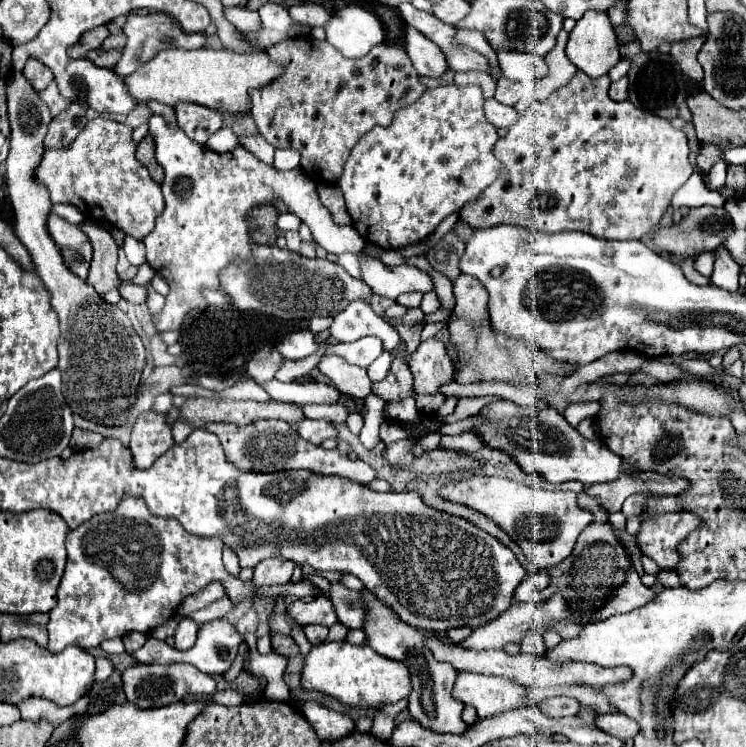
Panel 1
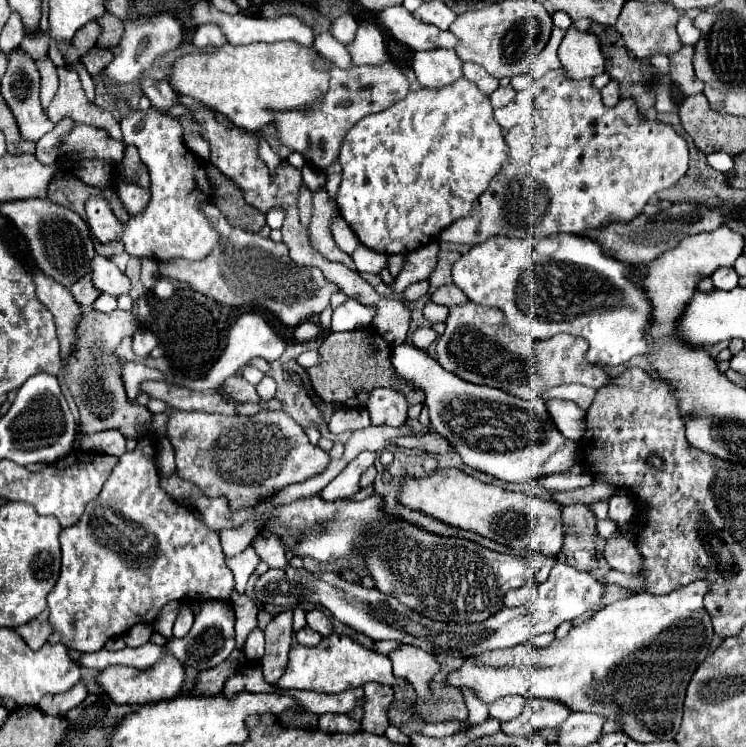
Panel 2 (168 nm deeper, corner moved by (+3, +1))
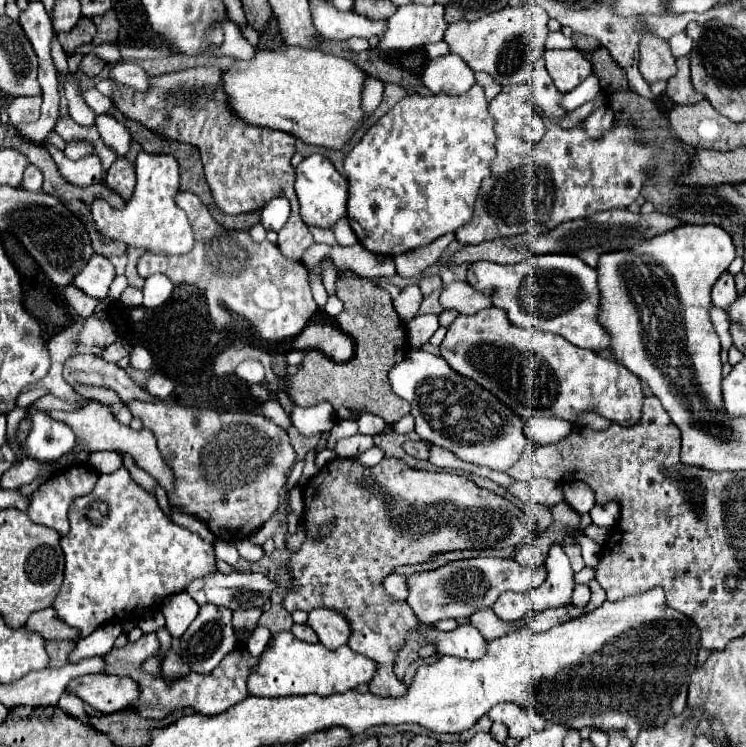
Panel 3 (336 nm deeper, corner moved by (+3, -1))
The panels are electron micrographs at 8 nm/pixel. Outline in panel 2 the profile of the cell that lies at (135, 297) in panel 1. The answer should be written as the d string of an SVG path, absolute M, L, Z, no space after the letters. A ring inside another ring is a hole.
M96 254L92 258L92 282L100 292L112 294L112 296L120 296L120 294L128 294L130 292L130 280L126 274L122 274L118 270L118 266L114 262L110 262L108 258Z

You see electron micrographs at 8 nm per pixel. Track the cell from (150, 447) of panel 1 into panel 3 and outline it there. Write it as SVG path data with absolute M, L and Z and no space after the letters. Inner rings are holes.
M124 466L112 474L100 474L94 492L90 492L90 496L74 500L68 518L70 532L60 538L60 546L66 558L64 582L52 608L56 610L62 622L80 632L76 642L90 636L94 630L98 630L102 624L110 620L122 622L132 616L136 616L138 620L144 614L158 612L162 608L162 600L166 600L172 594L184 592L184 588L192 580L218 572L212 542L206 542L200 534L174 524L158 506L156 496L144 490L140 484L136 484L128 468Z

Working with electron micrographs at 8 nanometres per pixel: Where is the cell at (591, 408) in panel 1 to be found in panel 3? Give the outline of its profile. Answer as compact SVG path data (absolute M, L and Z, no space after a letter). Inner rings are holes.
M534 416L526 422L526 436L534 440L534 444L556 444L564 440L572 432L574 424L566 418L558 416Z

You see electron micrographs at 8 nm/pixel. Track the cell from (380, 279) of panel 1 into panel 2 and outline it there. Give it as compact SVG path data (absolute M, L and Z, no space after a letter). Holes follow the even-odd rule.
M450 284L450 286L438 288L432 294L432 302L434 304L442 304L442 306L460 306L462 302L468 302L468 298L466 298L466 294L458 286Z

